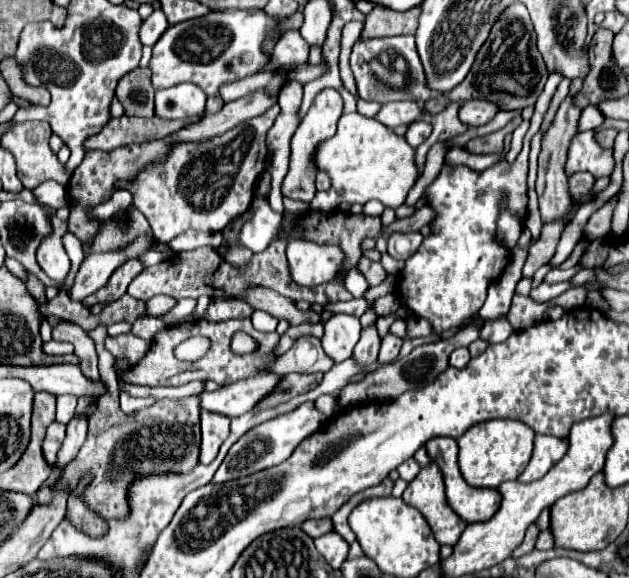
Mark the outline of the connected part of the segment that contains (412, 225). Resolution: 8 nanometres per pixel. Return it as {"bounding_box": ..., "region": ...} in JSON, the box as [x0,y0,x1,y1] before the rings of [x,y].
{"bounding_box":[380,207,434,237],"region":[[[420,207],[416,209],[410,217],[404,217],[404,219],[396,219],[394,223],[390,225],[382,225],[382,231],[380,235],[382,237],[390,237],[392,233],[410,233],[410,231],[420,231],[422,225],[428,225],[430,221],[434,219],[434,211],[430,207]]]}

